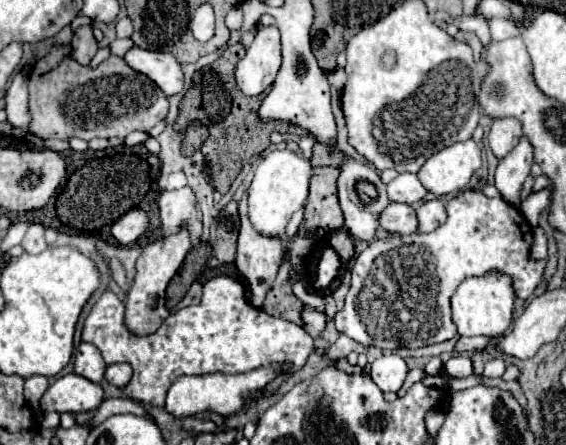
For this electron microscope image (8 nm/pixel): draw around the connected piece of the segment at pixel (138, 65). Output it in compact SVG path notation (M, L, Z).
M131 47L123 59L137 73L147 75L165 95L175 95L183 89L183 71L171 53L147 51Z

